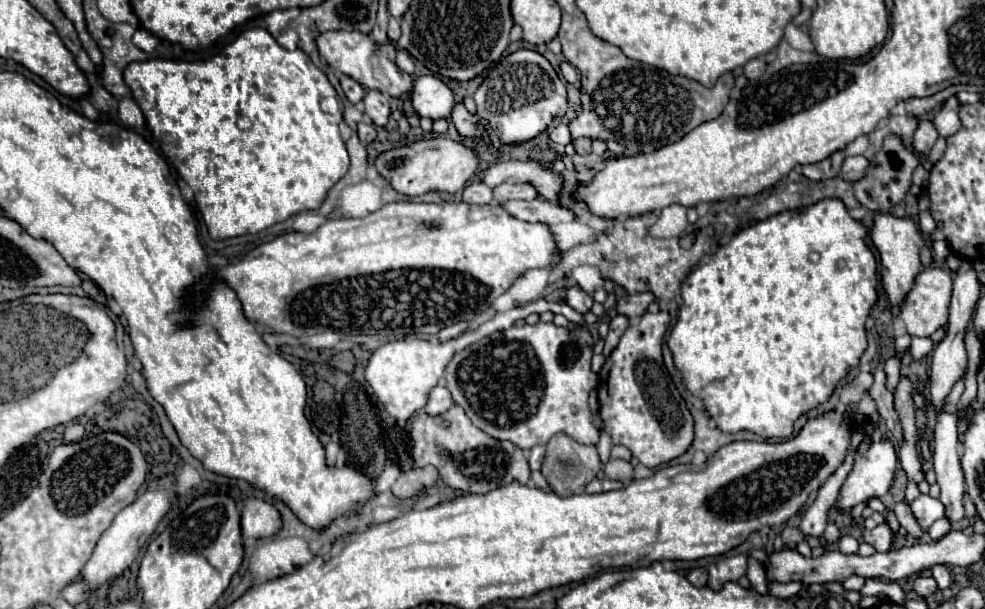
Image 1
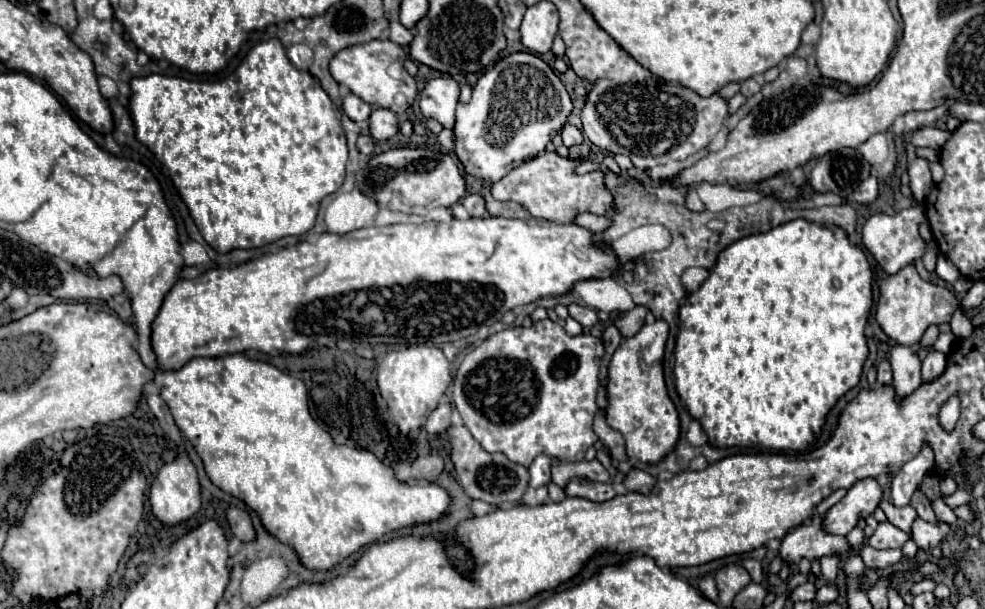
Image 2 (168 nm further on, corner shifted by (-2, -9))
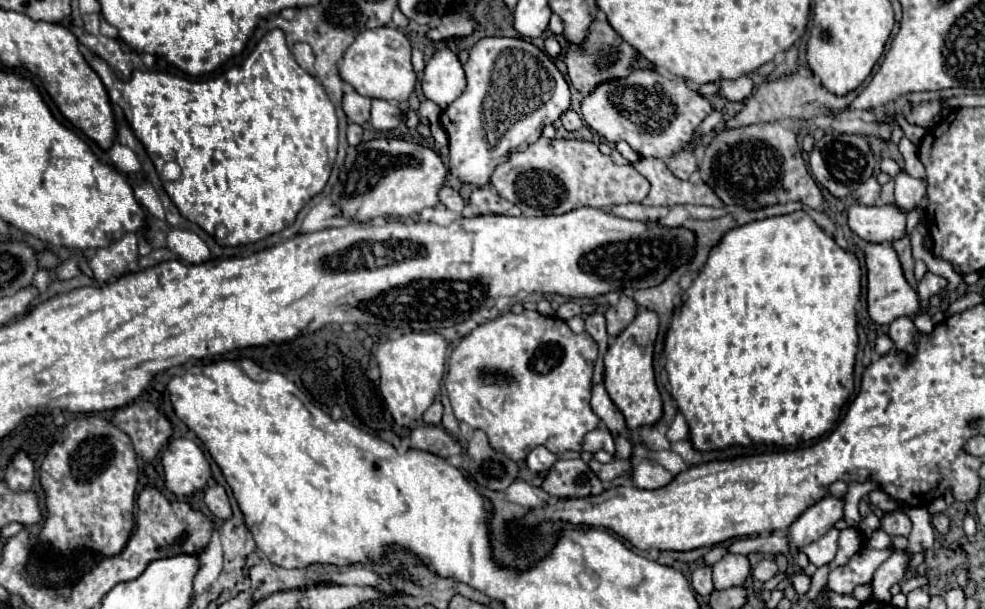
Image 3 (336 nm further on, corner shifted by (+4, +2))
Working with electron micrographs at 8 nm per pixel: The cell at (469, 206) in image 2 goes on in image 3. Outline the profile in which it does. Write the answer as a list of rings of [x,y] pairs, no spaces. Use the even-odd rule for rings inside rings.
[[[443,187],[443,189],[439,191],[439,199],[441,199],[441,203],[443,203],[447,209],[451,209],[451,211],[455,211],[455,213],[461,213],[463,207],[465,207],[463,197],[461,197],[453,187]]]

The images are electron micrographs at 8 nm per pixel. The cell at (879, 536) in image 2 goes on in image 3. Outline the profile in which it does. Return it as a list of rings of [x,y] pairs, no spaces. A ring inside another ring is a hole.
[[[885,513],[883,519],[881,519],[881,529],[885,533],[889,533],[891,537],[895,535],[903,535],[903,537],[909,537],[909,531],[911,531],[911,521],[907,519],[905,513]]]

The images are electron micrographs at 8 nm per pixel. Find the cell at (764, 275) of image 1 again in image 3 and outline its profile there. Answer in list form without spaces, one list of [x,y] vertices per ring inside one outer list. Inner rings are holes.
[[[795,211],[789,215],[767,217],[761,221],[747,223],[727,231],[721,241],[711,249],[707,257],[707,269],[703,265],[701,273],[693,285],[685,291],[687,299],[681,309],[673,315],[667,339],[665,339],[665,369],[669,375],[671,395],[677,401],[679,411],[685,415],[691,431],[691,443],[699,451],[723,449],[729,445],[751,445],[751,443],[771,443],[779,447],[799,447],[811,443],[831,429],[839,417],[841,405],[853,391],[853,363],[857,353],[857,317],[855,303],[861,293],[861,267],[853,253],[841,249],[831,235],[827,235],[805,211]]]

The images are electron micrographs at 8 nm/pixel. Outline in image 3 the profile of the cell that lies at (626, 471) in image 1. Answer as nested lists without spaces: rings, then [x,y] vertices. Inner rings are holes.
[[[641,459],[631,469],[631,483],[639,489],[659,489],[659,487],[665,487],[671,479],[673,475],[665,471],[659,463],[653,461],[653,467],[651,467],[651,459]]]

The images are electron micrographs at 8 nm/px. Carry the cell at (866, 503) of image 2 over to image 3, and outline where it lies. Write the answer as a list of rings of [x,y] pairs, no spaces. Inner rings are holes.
[[[827,495],[823,497],[823,501],[817,501],[815,505],[811,505],[811,509],[803,511],[801,517],[789,529],[791,547],[797,549],[825,535],[837,521],[843,519],[843,505],[845,499]]]

